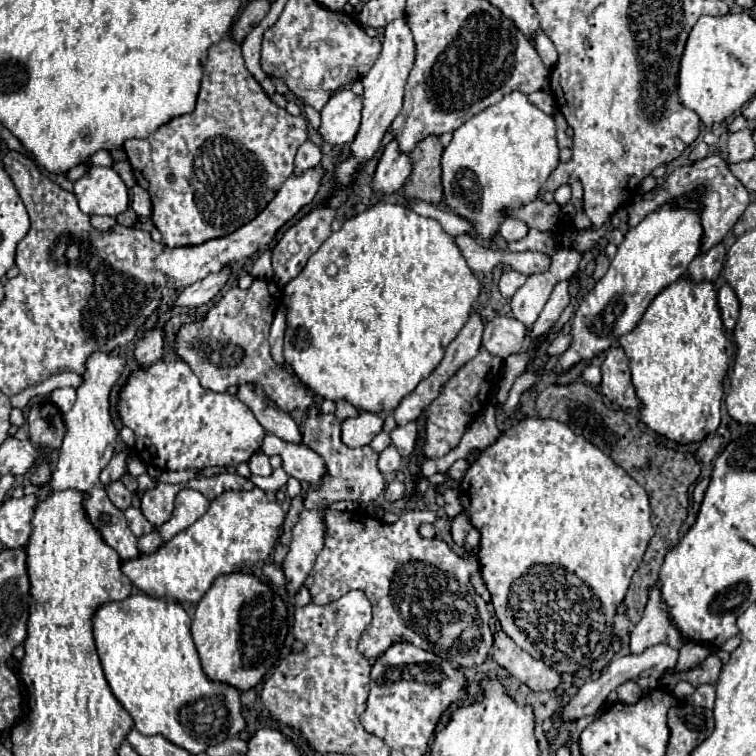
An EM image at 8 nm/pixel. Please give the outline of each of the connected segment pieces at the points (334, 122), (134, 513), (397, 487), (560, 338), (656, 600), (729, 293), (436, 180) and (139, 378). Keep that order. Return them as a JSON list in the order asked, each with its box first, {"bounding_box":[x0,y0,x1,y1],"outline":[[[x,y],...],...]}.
[{"bounding_box":[320,88,362,146],"outline":[[[344,88],[338,90],[324,106],[320,136],[332,146],[352,144],[360,128],[362,96]]]},{"bounding_box":[125,506,154,536],"outline":[[[131,506],[125,510],[125,517],[131,531],[136,536],[142,536],[142,534],[150,534],[150,532],[154,532],[154,526],[150,526],[150,522],[146,520],[139,508]]]},{"bounding_box":[384,480,404,502],"outline":[[[392,480],[392,482],[388,484],[388,488],[386,488],[384,496],[386,496],[386,500],[388,500],[388,502],[396,502],[396,500],[400,500],[400,498],[404,496],[404,484],[402,484],[402,482]]]},{"bounding_box":[546,334,572,356],"outline":[[[558,334],[552,342],[548,342],[546,352],[550,356],[556,356],[556,354],[560,356],[560,354],[564,354],[570,348],[570,344],[572,344],[572,334]]]},{"bounding_box":[630,588,686,654],"outline":[[[652,588],[642,620],[630,634],[630,650],[632,654],[640,654],[642,650],[662,642],[670,642],[670,646],[682,648],[686,638],[670,618],[670,606],[664,602],[662,592],[658,588]]]},{"bounding_box":[718,284,740,330],"outline":[[[724,284],[720,290],[718,290],[718,306],[720,306],[720,314],[722,314],[722,320],[724,320],[724,328],[726,330],[734,330],[736,326],[736,320],[738,320],[738,310],[740,310],[740,304],[738,304],[738,298],[734,294],[734,290]]]},{"bounding_box":[404,136,444,204],"outline":[[[428,136],[412,150],[410,158],[414,170],[404,184],[404,196],[408,200],[424,200],[430,204],[440,204],[444,200],[442,188],[442,158],[444,146],[438,136]]]},{"bounding_box":[118,360,266,470],"outline":[[[162,360],[150,370],[134,370],[120,394],[118,416],[136,434],[136,456],[146,466],[154,466],[158,470],[236,466],[240,462],[248,462],[250,456],[260,450],[266,434],[246,404],[232,394],[204,390],[196,374],[182,360]]]}]

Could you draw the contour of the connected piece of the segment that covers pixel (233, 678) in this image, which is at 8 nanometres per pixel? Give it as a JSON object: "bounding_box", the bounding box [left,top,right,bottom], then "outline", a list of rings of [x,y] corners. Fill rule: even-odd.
{"bounding_box":[192,572,288,690],"outline":[[[244,572],[222,574],[196,606],[192,620],[192,638],[202,660],[202,668],[210,680],[238,686],[238,690],[254,688],[264,674],[276,664],[278,652],[288,634],[288,610],[280,596],[272,596],[272,588],[260,578]]]}

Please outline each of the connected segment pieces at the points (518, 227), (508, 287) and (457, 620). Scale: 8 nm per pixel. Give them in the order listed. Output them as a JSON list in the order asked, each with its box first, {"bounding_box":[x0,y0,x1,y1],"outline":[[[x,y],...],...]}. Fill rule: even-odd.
[{"bounding_box":[498,218,528,242],"outline":[[[506,218],[506,220],[500,224],[498,234],[500,234],[506,242],[512,242],[512,240],[520,240],[520,238],[524,238],[524,236],[526,236],[526,230],[528,230],[528,226],[526,226],[524,222]]]},{"bounding_box":[500,270,526,298],"outline":[[[514,270],[504,272],[502,278],[500,278],[500,292],[502,292],[502,296],[512,298],[514,292],[524,286],[524,282],[526,282],[526,276],[524,276],[524,274],[514,272]]]},{"bounding_box":[306,508,492,666],"outline":[[[328,508],[324,548],[306,578],[312,602],[328,604],[342,598],[350,590],[362,590],[366,594],[372,604],[372,622],[358,642],[358,650],[366,658],[376,658],[384,654],[394,642],[406,640],[458,666],[480,666],[492,646],[492,610],[470,586],[470,574],[478,568],[478,562],[474,556],[456,556],[444,540],[420,538],[418,524],[422,522],[436,522],[436,514],[432,510],[406,512],[396,524],[386,524],[362,512],[338,512]]]}]

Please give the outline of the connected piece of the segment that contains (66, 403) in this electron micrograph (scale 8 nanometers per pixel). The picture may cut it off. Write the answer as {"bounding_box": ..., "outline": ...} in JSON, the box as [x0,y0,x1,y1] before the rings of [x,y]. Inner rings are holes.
{"bounding_box":[50,388,76,412],"outline":[[[56,388],[50,394],[50,402],[60,408],[60,412],[68,412],[76,402],[76,390],[74,388]]]}

